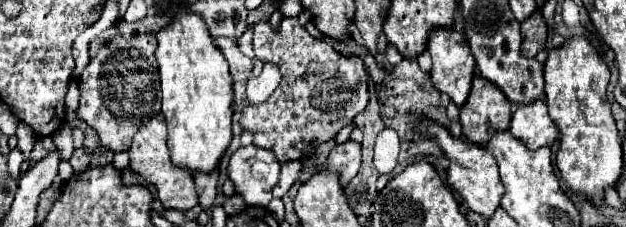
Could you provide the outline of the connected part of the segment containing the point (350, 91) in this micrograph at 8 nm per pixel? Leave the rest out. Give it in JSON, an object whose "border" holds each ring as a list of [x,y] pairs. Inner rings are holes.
{"border":[[[284,17],[278,29],[274,29],[268,21],[258,23],[254,27],[252,45],[254,45],[254,55],[262,63],[276,63],[280,67],[282,81],[264,103],[254,105],[248,99],[242,101],[240,125],[242,129],[254,135],[254,145],[270,149],[280,165],[290,161],[300,161],[304,153],[308,153],[310,149],[318,149],[322,143],[334,139],[338,131],[344,125],[348,125],[368,105],[368,87],[366,87],[368,71],[364,67],[364,61],[356,55],[346,57],[338,53],[326,39],[314,39],[300,23],[296,23],[296,19]]]}

